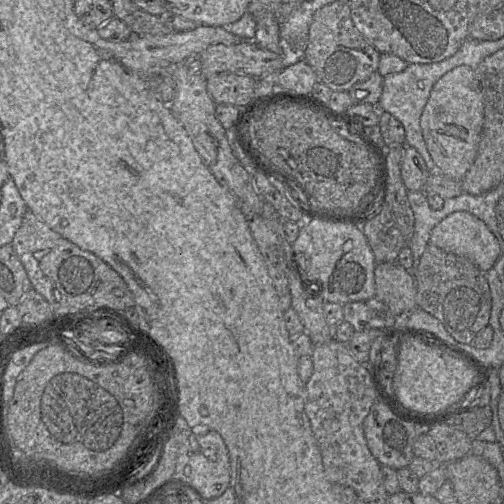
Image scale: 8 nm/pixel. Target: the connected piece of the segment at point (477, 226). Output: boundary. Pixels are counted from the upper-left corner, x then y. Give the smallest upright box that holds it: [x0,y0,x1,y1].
[429,211,501,272]

